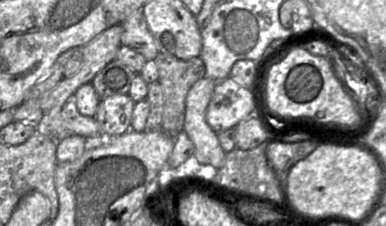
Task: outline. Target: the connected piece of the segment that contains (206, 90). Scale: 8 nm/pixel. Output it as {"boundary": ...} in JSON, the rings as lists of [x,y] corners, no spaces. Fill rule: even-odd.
{"boundary":[[[204,77],[190,88],[185,100],[183,131],[194,144],[194,157],[198,163],[219,169],[227,153],[221,147],[217,133],[206,122],[206,110],[216,83]]]}

